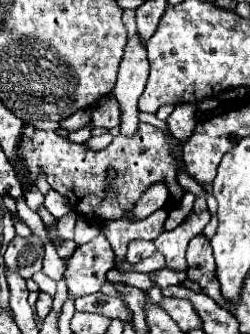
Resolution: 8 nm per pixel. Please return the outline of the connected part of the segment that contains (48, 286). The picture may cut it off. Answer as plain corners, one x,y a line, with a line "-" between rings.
34,272
34,274
32,274
32,280
38,284
38,288
40,288
42,292
54,296
54,292
56,292
56,282
54,282
54,280
50,280
48,276
44,276
42,272

